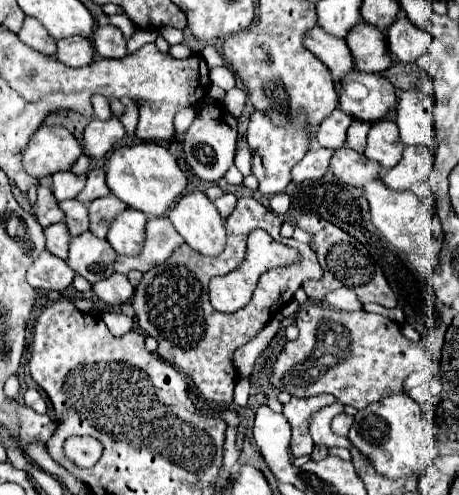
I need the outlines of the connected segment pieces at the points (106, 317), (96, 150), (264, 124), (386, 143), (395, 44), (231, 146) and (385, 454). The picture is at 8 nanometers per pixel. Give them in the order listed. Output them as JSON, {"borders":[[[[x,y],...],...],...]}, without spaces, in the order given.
{"borders":[[[[114,312],[102,314],[102,320],[106,322],[108,330],[110,330],[114,336],[122,336],[122,334],[130,332],[130,330],[132,330],[132,324],[134,324],[132,318],[128,318],[128,316],[124,316],[124,314],[114,314]]],[[[112,114],[112,118],[108,120],[98,120],[94,118],[86,130],[84,130],[84,136],[82,136],[82,146],[84,146],[84,152],[92,158],[92,160],[100,160],[104,158],[104,154],[108,150],[112,150],[112,146],[116,142],[120,142],[124,138],[124,126],[120,124],[118,116]]],[[[262,112],[252,114],[250,118],[250,128],[246,132],[248,148],[252,154],[252,174],[260,182],[260,192],[262,194],[278,194],[290,184],[290,170],[296,162],[304,158],[304,154],[310,148],[310,128],[304,120],[304,116],[292,118],[284,128],[278,128],[270,122],[270,118]]],[[[378,120],[370,126],[366,158],[380,162],[384,168],[392,168],[402,158],[402,146],[398,136],[398,126],[392,120]]],[[[398,16],[386,28],[386,38],[390,52],[402,62],[416,62],[430,46],[430,34],[418,30],[406,16]]],[[[218,104],[204,106],[198,112],[198,116],[194,118],[194,122],[190,124],[190,128],[186,130],[186,138],[184,138],[186,164],[194,170],[194,174],[198,178],[208,180],[208,182],[216,182],[234,164],[236,142],[238,142],[238,122],[236,122],[236,118]]],[[[406,390],[398,394],[386,394],[376,404],[370,404],[356,412],[354,424],[350,428],[350,442],[370,458],[378,474],[388,478],[402,478],[408,474],[424,474],[438,458],[436,428],[432,416],[422,414],[416,400],[410,398]]]]}

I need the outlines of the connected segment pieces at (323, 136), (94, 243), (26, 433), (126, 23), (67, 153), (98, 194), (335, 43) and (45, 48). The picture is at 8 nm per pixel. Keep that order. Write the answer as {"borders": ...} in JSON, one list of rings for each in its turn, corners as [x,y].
{"borders":[[[[334,110],[328,118],[322,120],[322,124],[318,126],[316,138],[320,142],[320,146],[324,148],[342,148],[346,142],[346,130],[352,124],[352,118],[348,114],[344,114],[342,110]]],[[[84,232],[70,240],[66,264],[88,282],[96,284],[114,272],[116,252],[108,240],[96,238],[92,232]]],[[[8,398],[16,406],[16,414],[20,420],[20,442],[22,448],[26,448],[30,442],[42,442],[46,444],[56,430],[56,422],[48,414],[36,414],[30,410],[24,402],[18,402],[16,398]]],[[[122,14],[122,16],[108,16],[108,22],[114,24],[114,26],[118,26],[122,30],[122,34],[124,34],[126,40],[134,34],[134,30],[130,30],[130,18],[126,18],[126,14]]],[[[40,126],[22,150],[22,166],[34,176],[52,176],[54,172],[68,170],[82,154],[78,140],[62,126]]],[[[94,166],[88,174],[86,174],[86,186],[82,188],[82,192],[76,196],[78,202],[82,204],[88,204],[96,198],[102,198],[102,196],[108,196],[108,186],[106,186],[106,180],[104,180],[104,170],[100,166]]],[[[318,24],[306,32],[304,46],[330,68],[336,84],[354,68],[346,40],[334,38],[334,34],[326,34],[326,30],[322,30],[322,26]]],[[[30,16],[24,18],[24,24],[18,32],[18,38],[26,46],[34,48],[36,52],[42,52],[42,54],[48,54],[48,56],[56,54],[56,40],[50,38],[50,34],[42,28],[42,24],[36,18],[30,18]]]]}

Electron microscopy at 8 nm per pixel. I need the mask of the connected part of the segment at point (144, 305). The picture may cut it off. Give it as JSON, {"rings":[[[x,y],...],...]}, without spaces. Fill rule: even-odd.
{"rings":[[[240,198],[236,210],[224,220],[228,240],[222,254],[204,256],[198,254],[196,250],[190,250],[190,246],[182,244],[164,264],[148,270],[134,292],[132,306],[138,324],[148,336],[158,340],[158,356],[176,366],[178,370],[182,370],[192,380],[200,396],[210,404],[228,408],[234,402],[234,386],[238,382],[238,372],[232,362],[234,350],[252,340],[258,334],[258,330],[266,322],[270,322],[294,298],[294,292],[300,288],[304,280],[322,278],[322,268],[318,266],[314,248],[310,244],[282,238],[280,226],[282,220],[264,204],[256,202],[254,198]],[[254,228],[262,228],[270,236],[278,236],[278,242],[300,250],[302,260],[296,266],[288,266],[282,270],[268,270],[266,274],[262,274],[254,290],[254,296],[246,304],[246,308],[232,314],[218,312],[210,306],[206,294],[208,280],[212,276],[226,274],[226,270],[234,270],[244,260],[246,238]],[[202,318],[204,318],[204,336],[202,336]]]}

